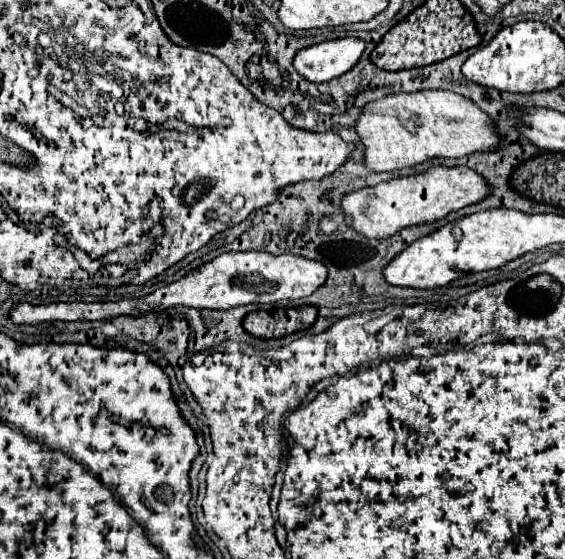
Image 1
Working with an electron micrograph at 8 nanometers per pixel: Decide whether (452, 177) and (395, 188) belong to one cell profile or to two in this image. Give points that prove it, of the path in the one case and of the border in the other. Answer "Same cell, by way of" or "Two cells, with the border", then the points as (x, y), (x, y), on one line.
Same cell, by way of (423, 181)

